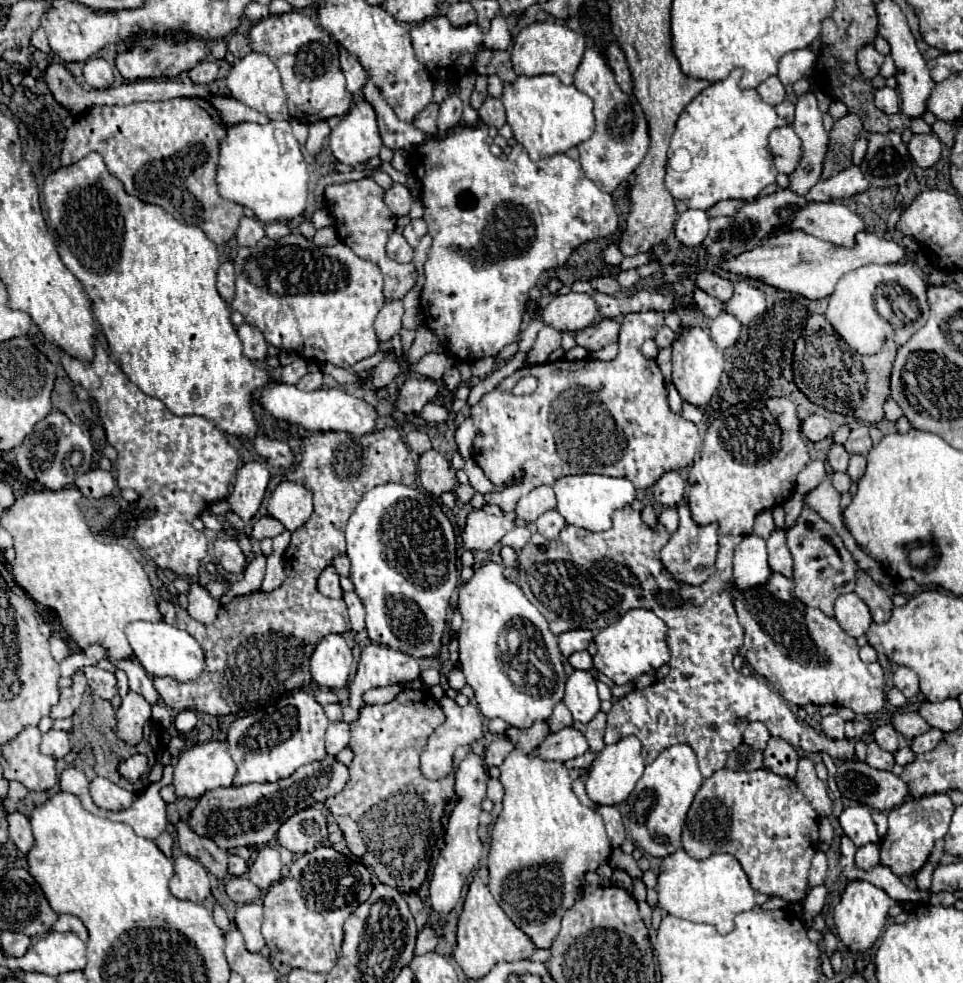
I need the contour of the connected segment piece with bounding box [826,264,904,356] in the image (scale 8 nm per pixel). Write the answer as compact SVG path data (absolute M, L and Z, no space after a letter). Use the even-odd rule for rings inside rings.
M868 264L868 266L862 266L854 272L842 276L834 294L830 296L830 304L828 304L828 310L826 310L826 320L842 336L842 340L852 350L856 350L858 354L866 354L866 356L876 354L882 348L882 344L886 342L887 336L893 336L898 347L904 345L902 344L902 330L900 332L894 330L892 324L888 322L892 318L890 302L884 296L878 296L876 304L874 304L874 292L876 290L870 290L870 286L866 286L870 280L876 282L876 284L890 282L890 274L880 274L880 272L882 270L874 268L874 264ZM884 318L888 318L888 320L884 320Z

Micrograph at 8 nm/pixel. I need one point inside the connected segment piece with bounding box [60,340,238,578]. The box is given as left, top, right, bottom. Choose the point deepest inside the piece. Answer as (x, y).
(180, 465)

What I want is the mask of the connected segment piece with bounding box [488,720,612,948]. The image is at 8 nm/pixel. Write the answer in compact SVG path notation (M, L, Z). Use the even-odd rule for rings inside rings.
M546 720L534 722L530 728L520 730L520 728L506 728L504 736L514 744L514 750L506 756L506 760L500 766L500 782L504 786L504 810L498 816L494 830L492 830L492 846L488 854L488 868L490 868L490 892L496 898L496 902L502 906L502 910L526 932L536 948L550 948L552 940L560 932L560 920L564 912L582 898L582 888L586 884L584 874L588 870L596 870L600 864L608 862L612 854L610 840L604 830L602 816L580 804L578 796L572 790L572 782L580 776L584 776L588 770L584 768L566 768L564 762L552 762L552 760L542 760L536 756L536 748L544 742L544 738L550 734L550 726ZM540 868L550 870L548 880L540 882Z

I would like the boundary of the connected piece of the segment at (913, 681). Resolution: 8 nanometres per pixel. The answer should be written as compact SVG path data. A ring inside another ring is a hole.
M900 666L896 672L894 672L894 686L906 696L906 698L912 698L914 694L918 694L918 676L914 670L906 668L906 666Z

